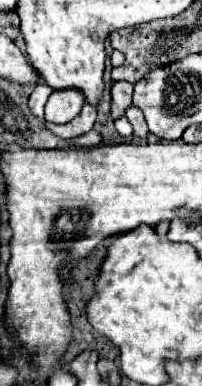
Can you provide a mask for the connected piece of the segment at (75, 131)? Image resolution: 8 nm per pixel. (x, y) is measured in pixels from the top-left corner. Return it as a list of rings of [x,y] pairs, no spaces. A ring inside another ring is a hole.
[[[88,103],[82,107],[80,115],[68,123],[68,125],[48,125],[48,129],[52,129],[52,133],[58,133],[58,137],[70,139],[70,137],[80,137],[84,133],[88,133],[92,129],[96,121],[96,109],[92,109]]]

